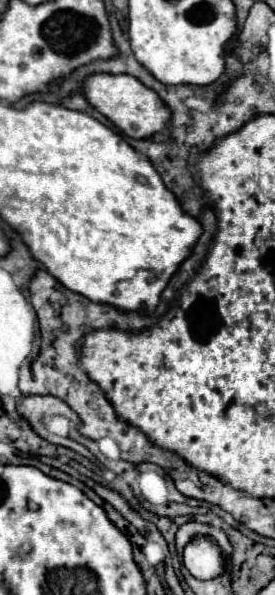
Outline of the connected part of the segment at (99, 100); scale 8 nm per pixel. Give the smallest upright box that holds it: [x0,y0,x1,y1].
[83,73,171,139]

